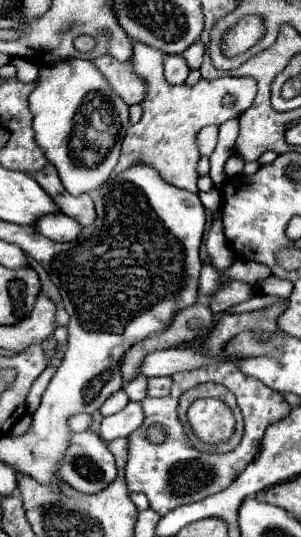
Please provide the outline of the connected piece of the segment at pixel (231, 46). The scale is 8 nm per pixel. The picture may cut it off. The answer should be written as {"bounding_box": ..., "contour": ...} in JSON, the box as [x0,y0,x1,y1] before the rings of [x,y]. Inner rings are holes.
{"bounding_box":[221,16,265,58],"contour":[[[243,16],[233,28],[223,34],[221,52],[227,58],[239,56],[255,46],[265,36],[265,24],[261,16]]]}

